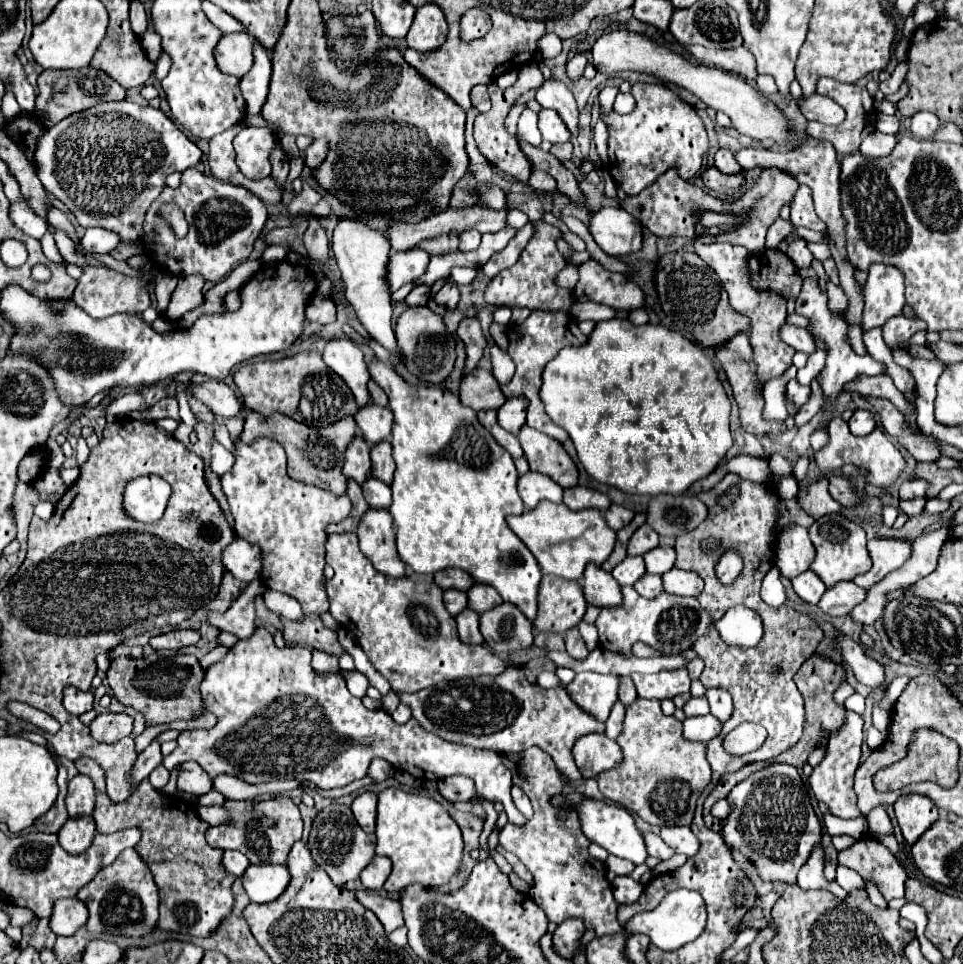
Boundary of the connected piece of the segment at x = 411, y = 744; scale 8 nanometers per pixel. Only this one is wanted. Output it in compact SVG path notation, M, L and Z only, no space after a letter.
M256 627L256 631L248 639L240 639L234 647L228 649L226 657L206 669L202 681L202 701L204 709L218 717L216 727L212 729L194 729L184 731L178 737L178 747L164 757L162 765L172 771L180 761L196 761L202 769L214 779L216 775L228 773L244 779L246 783L266 783L278 779L298 779L312 781L322 789L334 789L352 783L354 779L362 779L368 775L368 767L374 757L386 759L400 771L408 771L410 775L420 775L424 781L428 779L444 779L450 775L466 775L474 779L478 797L488 801L500 801L504 805L504 813L508 821L522 827L526 825L526 817L514 807L510 797L512 773L502 763L500 755L490 749L474 749L460 743L450 743L440 739L438 735L430 735L424 731L416 719L410 719L406 725L394 723L390 713L384 709L370 711L362 705L358 697L354 697L344 683L340 673L316 673L310 665L312 649L306 645L286 645L278 649L272 641L272 635L264 627Z

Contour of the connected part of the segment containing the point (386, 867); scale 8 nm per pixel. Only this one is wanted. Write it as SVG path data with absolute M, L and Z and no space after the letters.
M376 855L376 857L370 861L370 865L360 873L360 881L362 881L362 885L364 885L366 889L378 891L378 889L382 889L382 885L384 885L384 881L388 879L390 871L392 871L392 861L390 861L388 857Z

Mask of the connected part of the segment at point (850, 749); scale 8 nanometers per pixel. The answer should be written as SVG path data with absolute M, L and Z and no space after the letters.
M846 711L846 721L844 725L834 731L828 739L828 753L824 757L824 761L814 767L812 775L810 775L810 787L816 795L816 799L828 803L828 807L832 809L832 813L836 817L842 817L842 819L852 819L852 817L858 817L860 811L856 807L856 793L854 793L854 773L856 773L856 767L858 767L858 761L860 761L860 743L862 743L862 717L852 713L852 711Z

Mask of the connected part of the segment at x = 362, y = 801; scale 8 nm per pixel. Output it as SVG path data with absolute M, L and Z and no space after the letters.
M362 793L352 801L352 811L354 817L358 821L358 825L366 831L366 833L374 833L376 829L376 803L378 803L378 795L376 793Z

